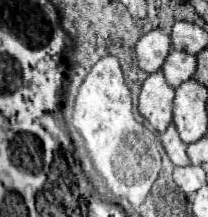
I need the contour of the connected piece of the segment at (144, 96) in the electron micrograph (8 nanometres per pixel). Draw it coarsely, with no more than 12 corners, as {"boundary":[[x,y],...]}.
{"boundary":[[161,71],[141,85],[137,109],[159,133],[173,119],[175,89]]}

